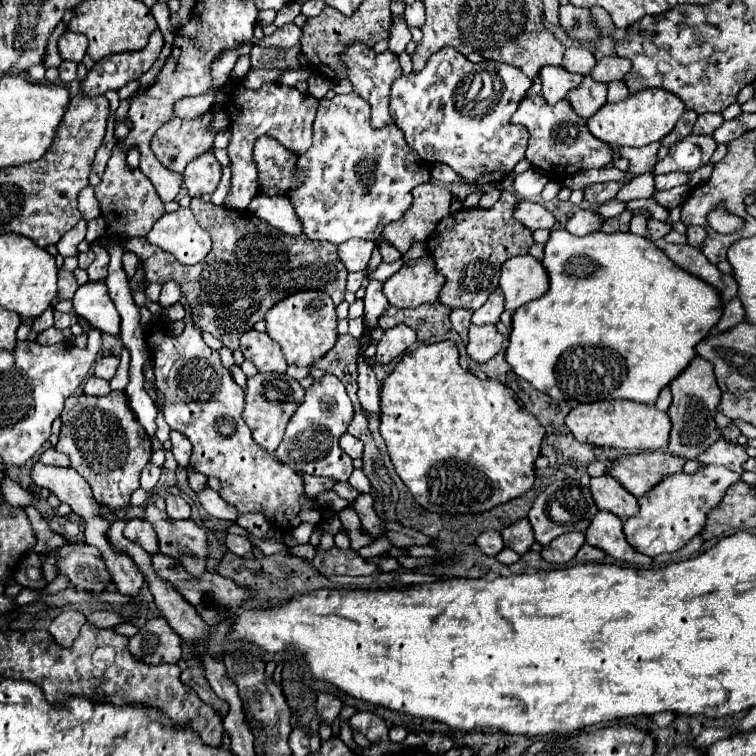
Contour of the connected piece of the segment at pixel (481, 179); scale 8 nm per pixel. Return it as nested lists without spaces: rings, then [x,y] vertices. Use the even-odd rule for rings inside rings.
[[[442,48],[426,62],[424,70],[410,72],[394,80],[392,92],[390,92],[390,114],[394,116],[396,126],[404,132],[406,144],[426,162],[444,162],[454,172],[458,172],[466,184],[486,184],[486,182],[500,182],[504,176],[508,176],[514,166],[524,158],[526,146],[528,146],[528,130],[522,124],[512,124],[510,118],[516,112],[520,100],[524,98],[526,90],[532,86],[528,76],[524,76],[518,68],[510,64],[496,64],[492,62],[490,72],[496,74],[496,90],[486,98],[478,100],[478,96],[468,98],[466,92],[474,80],[474,74],[478,70],[478,64],[472,64],[466,56],[456,52],[454,48]],[[442,62],[450,64],[448,74],[440,74],[438,68]]]

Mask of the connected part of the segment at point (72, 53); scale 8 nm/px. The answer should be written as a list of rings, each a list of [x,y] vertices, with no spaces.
[[[66,30],[58,40],[58,50],[64,60],[82,62],[88,48],[88,38],[84,34],[76,34],[72,30]]]

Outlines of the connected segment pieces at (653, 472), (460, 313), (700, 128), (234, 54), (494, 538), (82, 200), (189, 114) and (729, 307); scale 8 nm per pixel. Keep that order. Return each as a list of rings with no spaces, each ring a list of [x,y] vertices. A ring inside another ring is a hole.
[[[644,452],[620,458],[610,468],[610,474],[616,476],[624,488],[628,488],[628,492],[632,492],[636,498],[642,498],[664,478],[682,472],[682,466],[684,460],[668,456],[668,452]]]
[[[452,310],[452,314],[450,314],[452,326],[454,326],[454,330],[462,336],[464,344],[468,342],[468,326],[470,326],[470,316],[472,316],[472,312],[468,312],[468,310]]]
[[[700,114],[694,124],[694,134],[712,134],[716,128],[720,128],[724,122],[722,114]]]
[[[245,44],[238,50],[223,53],[218,60],[212,64],[212,78],[214,86],[222,86],[226,78],[231,73],[238,58],[242,55],[248,55],[251,51],[252,44]]]
[[[482,532],[478,538],[476,538],[476,546],[486,554],[486,556],[496,556],[502,548],[504,548],[504,542],[502,542],[502,536],[500,532]]]
[[[86,186],[78,194],[78,210],[80,210],[84,220],[92,220],[92,218],[100,216],[100,208],[96,208],[96,196],[94,196],[94,188],[92,186]]]
[[[208,90],[208,94],[204,94],[204,96],[186,97],[178,100],[174,106],[174,114],[180,118],[186,118],[186,120],[194,120],[194,118],[208,114],[212,104],[214,104],[214,98],[212,98],[212,91]]]
[[[732,298],[730,302],[724,304],[724,312],[722,312],[722,318],[716,324],[716,330],[724,332],[728,328],[734,328],[742,320],[744,320],[744,308],[742,308],[738,298]]]

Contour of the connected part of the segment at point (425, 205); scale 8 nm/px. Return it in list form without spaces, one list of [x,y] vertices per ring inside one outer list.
[[[422,184],[414,188],[414,200],[408,212],[392,224],[384,226],[382,238],[390,242],[398,252],[408,252],[412,244],[426,242],[432,236],[436,224],[450,214],[452,194],[442,184]]]

